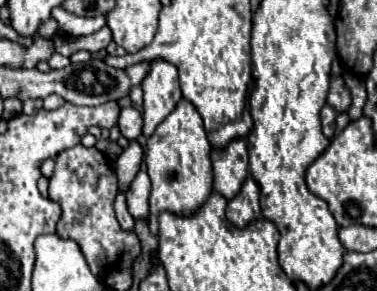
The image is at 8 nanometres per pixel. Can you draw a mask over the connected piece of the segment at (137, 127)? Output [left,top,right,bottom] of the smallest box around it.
[118,107,144,139]

